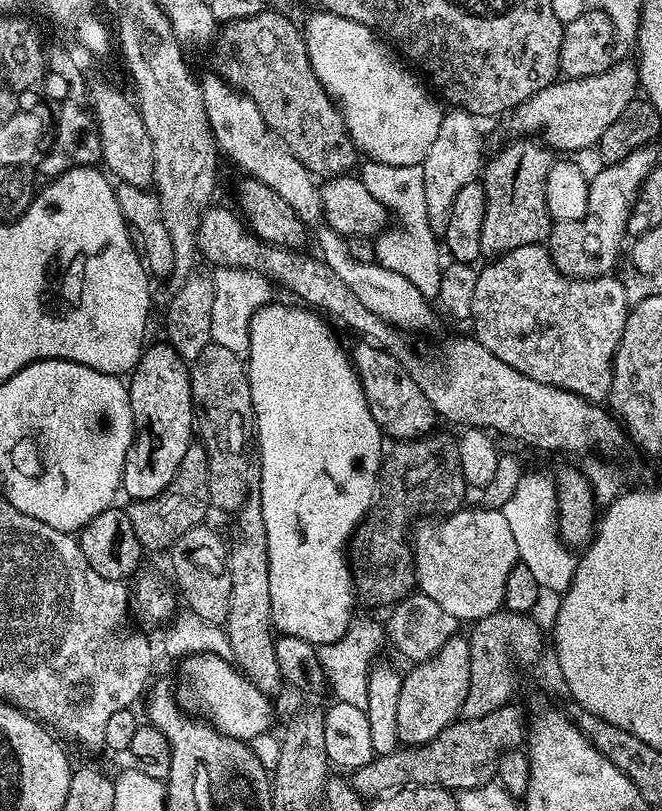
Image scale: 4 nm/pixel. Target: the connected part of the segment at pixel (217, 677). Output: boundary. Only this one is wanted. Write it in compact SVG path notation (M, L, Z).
M203 652L201 656L187 657L183 664L184 680L188 683L192 704L197 708L193 709L219 732L230 738L256 742L256 739L271 726L272 704L268 701L271 699L265 693L259 692L247 677L241 676L225 657Z

